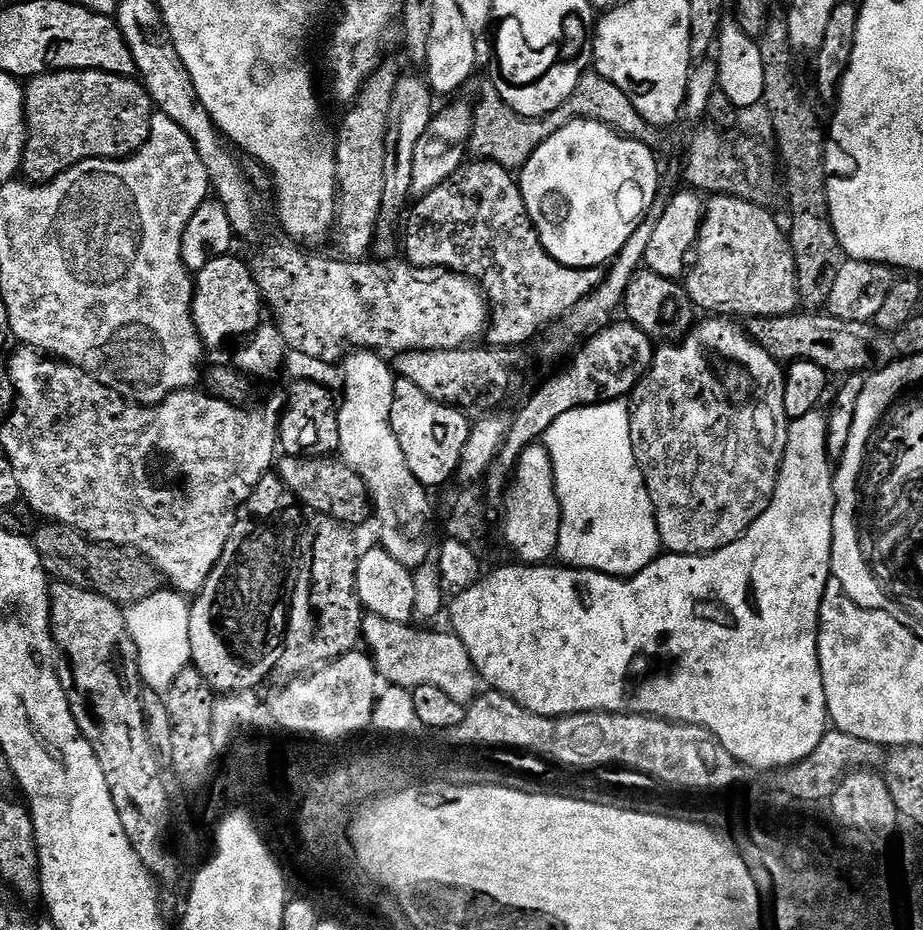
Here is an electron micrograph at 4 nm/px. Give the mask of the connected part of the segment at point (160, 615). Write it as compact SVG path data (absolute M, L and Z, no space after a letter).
M157 590L155 594L131 605L126 612L128 630L132 634L132 641L136 647L135 659L140 660L140 672L144 676L156 672L156 677L150 682L150 688L159 694L167 693L177 674L177 669L172 668L168 659L178 655L179 652L189 651L188 631L190 630L191 605L181 593L174 590L167 591Z

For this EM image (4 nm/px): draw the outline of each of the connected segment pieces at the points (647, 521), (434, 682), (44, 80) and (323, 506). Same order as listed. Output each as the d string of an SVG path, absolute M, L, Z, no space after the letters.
M615 400L614 402L606 402L605 404L595 404L594 406L586 406L578 410L570 410L570 414L562 414L562 418L558 418L553 422L546 433L546 451L549 460L552 461L552 475L556 486L556 496L560 499L560 510L562 519L560 522L560 537L556 543L555 555L560 556L559 563L564 566L574 568L586 568L594 572L604 572L607 576L619 576L627 578L641 572L648 563L661 555L662 545L660 542L660 531L656 528L656 517L652 510L652 500L648 496L647 488L632 485L631 476L637 475L636 456L632 453L632 439L630 438L630 418L632 417L629 405L624 400Z
M367 615L362 623L362 640L374 661L379 677L387 684L413 690L422 686L432 686L449 701L461 706L469 705L477 693L478 674L472 665L468 651L453 632L430 632L418 630L416 626L393 623L389 617Z
M94 70L47 72L41 76L33 76L24 88L26 139L23 175L47 182L83 160L123 160L125 156L133 156L148 141L153 115L154 105L143 83L127 76L114 76L109 72Z
M296 458L291 461L292 465L289 466L288 472L292 477L287 477L286 480L288 491L315 515L333 518L347 526L355 526L354 524L362 526L365 520L372 516L372 509L370 510L372 498L371 495L370 498L368 496L365 479L339 463L336 465L327 464L324 460L306 460L308 459Z

